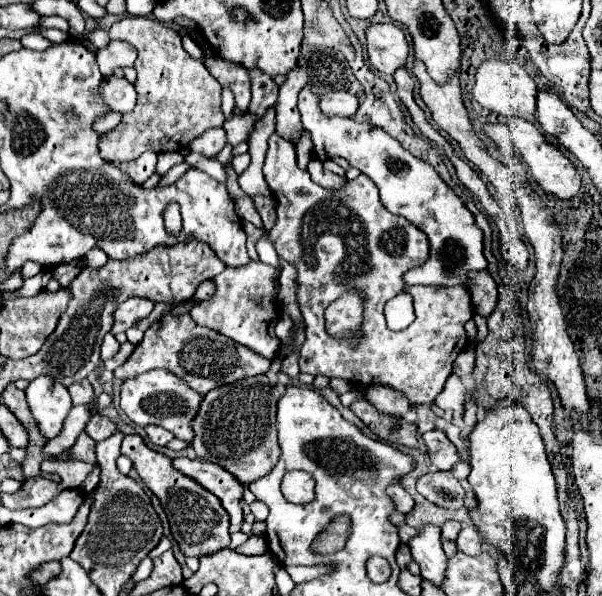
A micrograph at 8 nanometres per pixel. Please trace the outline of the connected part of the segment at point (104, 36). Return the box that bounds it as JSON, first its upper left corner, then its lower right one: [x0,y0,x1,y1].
[87,29,110,48]

